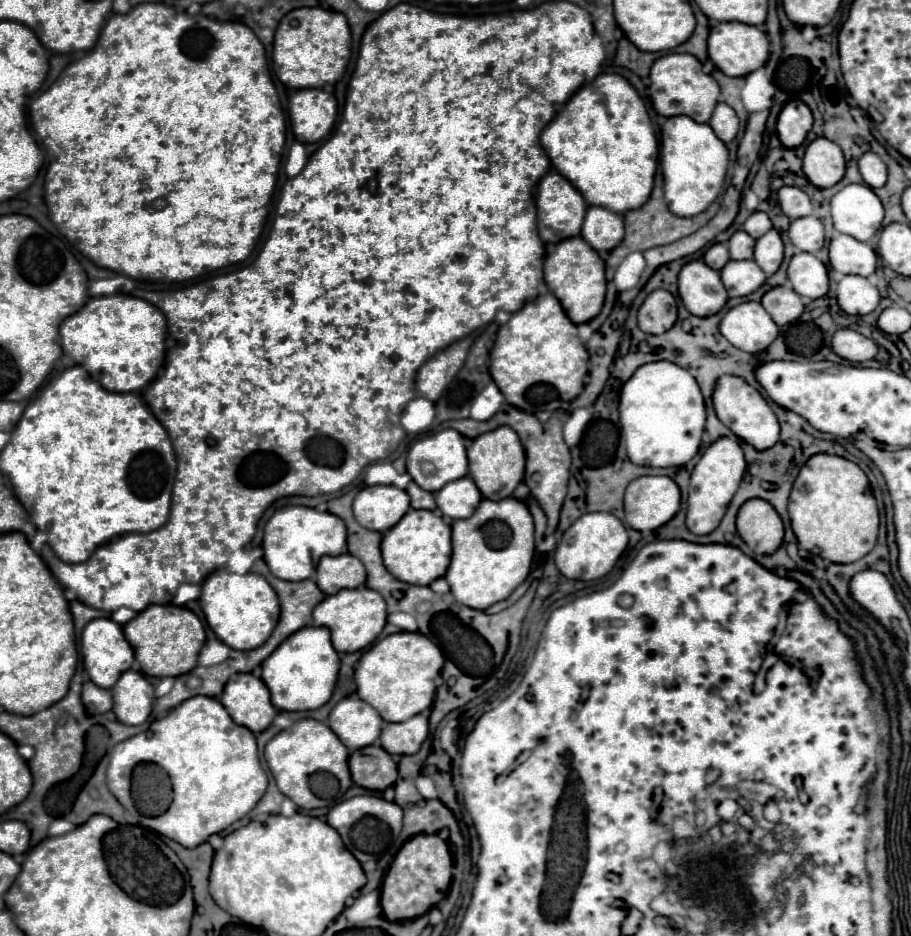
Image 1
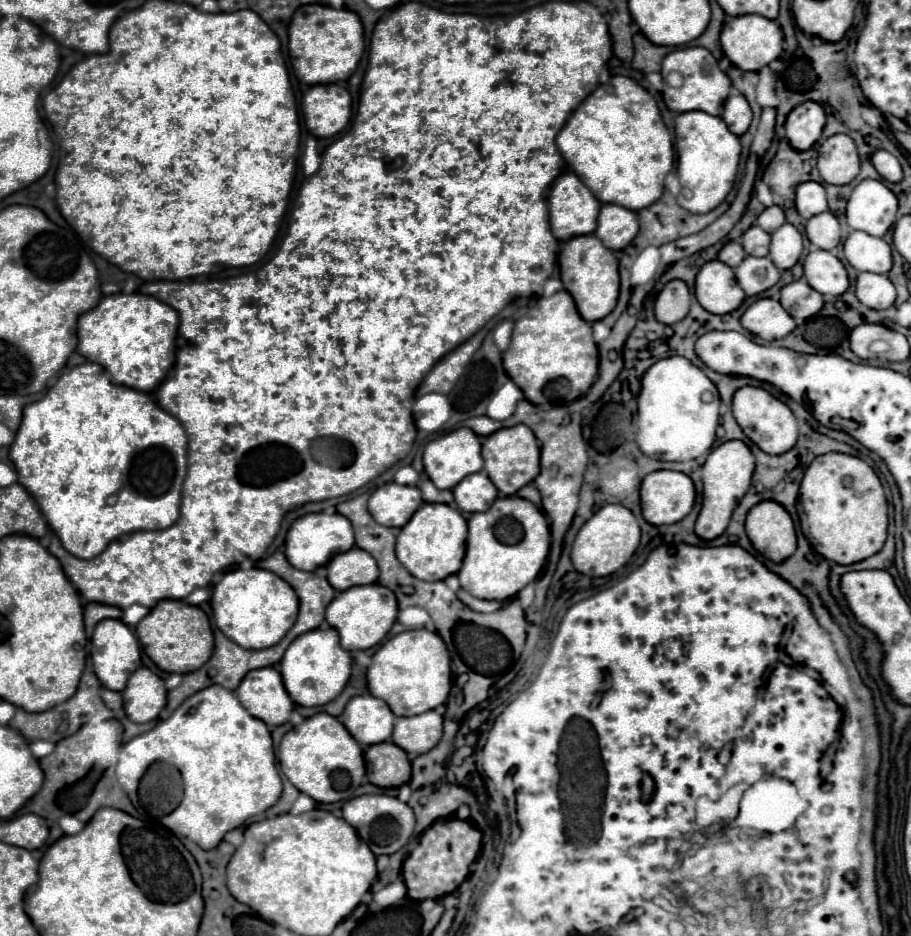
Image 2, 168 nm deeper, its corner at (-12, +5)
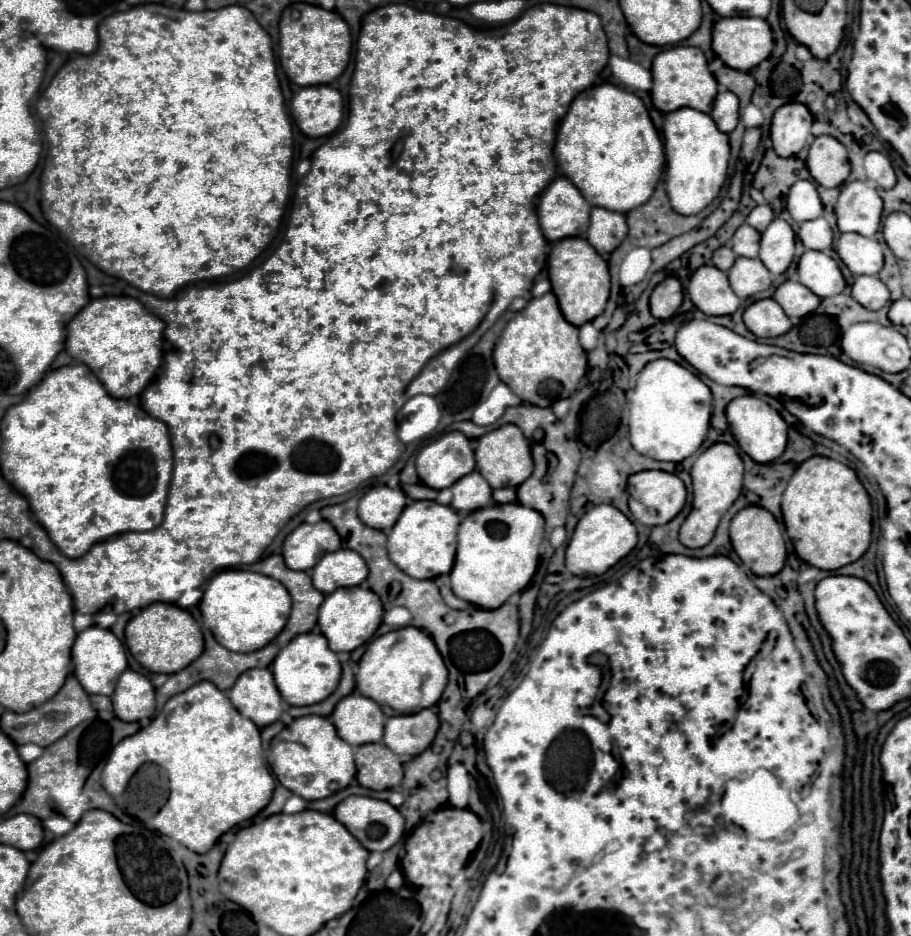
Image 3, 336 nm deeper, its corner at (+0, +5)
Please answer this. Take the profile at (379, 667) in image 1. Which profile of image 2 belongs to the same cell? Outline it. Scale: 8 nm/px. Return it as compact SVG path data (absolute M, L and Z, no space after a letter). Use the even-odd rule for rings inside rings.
M413 629L395 635L373 655L373 663L367 669L367 685L371 695L381 697L399 717L437 709L445 703L453 685L451 657L443 639L427 629Z

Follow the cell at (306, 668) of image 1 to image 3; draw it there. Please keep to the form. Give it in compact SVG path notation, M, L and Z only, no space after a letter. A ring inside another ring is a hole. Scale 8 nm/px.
M309 631L293 637L289 645L279 651L271 665L271 673L281 697L289 705L313 705L327 699L335 691L341 677L341 663L329 649L325 637L321 633Z

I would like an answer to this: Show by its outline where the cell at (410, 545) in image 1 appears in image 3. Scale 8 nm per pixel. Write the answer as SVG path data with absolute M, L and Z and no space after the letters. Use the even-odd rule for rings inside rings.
M413 501L405 507L399 521L387 537L387 551L391 561L409 577L435 579L451 571L455 564L457 531L468 514L461 514L453 507L439 505L437 501Z

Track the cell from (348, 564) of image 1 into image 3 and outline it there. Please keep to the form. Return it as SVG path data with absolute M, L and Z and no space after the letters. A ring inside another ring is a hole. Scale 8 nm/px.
M339 549L327 553L313 567L313 585L321 593L329 595L339 587L361 585L367 579L367 565L363 557L351 549Z

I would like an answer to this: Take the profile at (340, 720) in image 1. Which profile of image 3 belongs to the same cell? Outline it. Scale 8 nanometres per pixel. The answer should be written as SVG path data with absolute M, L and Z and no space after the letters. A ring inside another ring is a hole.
M351 693L343 697L335 711L325 717L337 727L337 735L349 745L363 745L381 741L385 715L381 707L361 693Z

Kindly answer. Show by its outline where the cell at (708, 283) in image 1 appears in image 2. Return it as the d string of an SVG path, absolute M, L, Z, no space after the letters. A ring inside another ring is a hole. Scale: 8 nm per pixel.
M717 259L705 263L697 273L695 295L701 307L715 315L731 313L745 301L745 293L737 285L733 269Z

